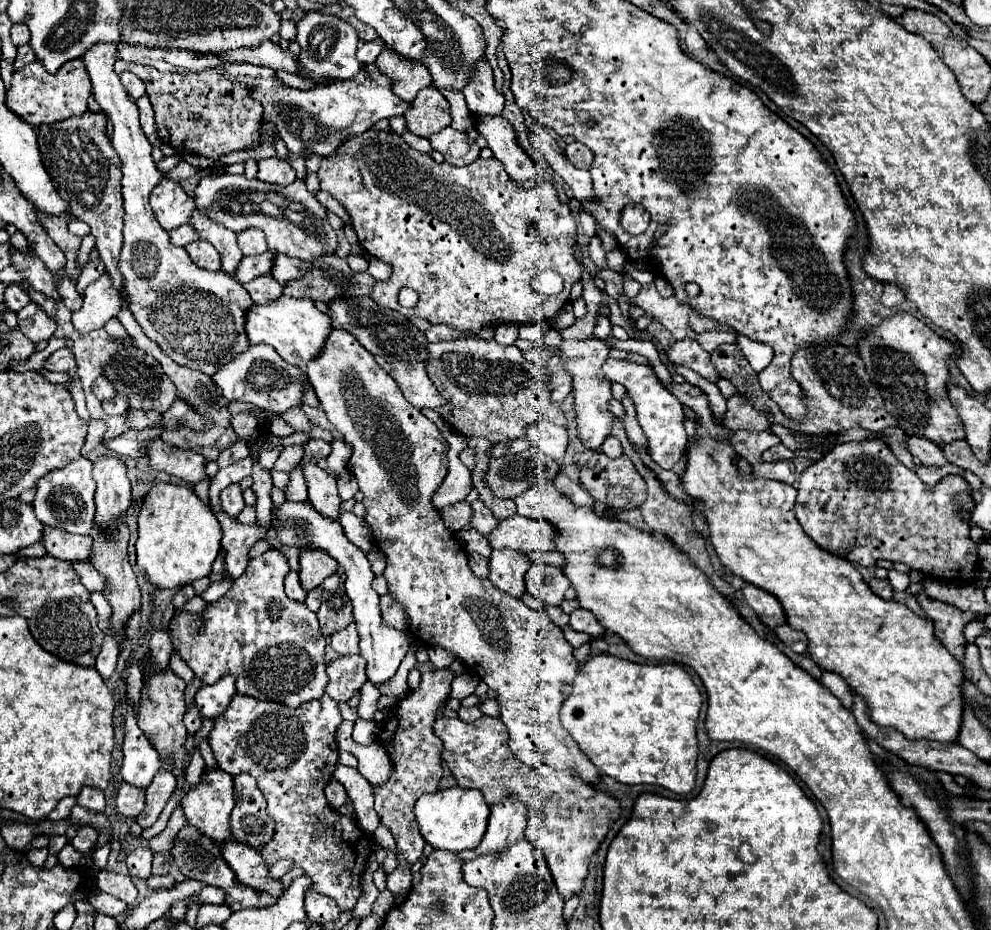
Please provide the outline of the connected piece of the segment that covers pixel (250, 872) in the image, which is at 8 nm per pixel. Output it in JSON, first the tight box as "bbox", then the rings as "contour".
{"bbox":[221,838,283,896],"contour":[[[229,838],[229,842],[223,842],[221,846],[221,854],[243,884],[267,892],[271,896],[283,894],[281,882],[267,878],[267,864],[255,848]]]}

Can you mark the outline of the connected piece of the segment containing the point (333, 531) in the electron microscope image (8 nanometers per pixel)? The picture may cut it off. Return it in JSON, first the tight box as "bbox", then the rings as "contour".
{"bbox":[271,500,413,686],"contour":[[[285,500],[277,508],[271,510],[271,528],[277,530],[277,540],[283,546],[297,546],[299,550],[323,550],[335,562],[345,570],[347,574],[347,596],[353,602],[353,616],[355,624],[359,630],[359,646],[361,646],[361,656],[367,660],[367,678],[375,682],[377,686],[383,684],[385,680],[393,678],[401,660],[407,656],[413,640],[409,638],[407,632],[397,632],[389,626],[381,624],[381,610],[379,610],[379,596],[371,588],[371,580],[375,578],[371,572],[371,564],[365,558],[365,552],[357,548],[349,538],[345,536],[341,524],[333,518],[323,516],[321,512],[313,510],[309,500],[303,502],[291,502]]]}

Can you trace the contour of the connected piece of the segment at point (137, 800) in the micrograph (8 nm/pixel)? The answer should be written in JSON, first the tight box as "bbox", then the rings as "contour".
{"bbox":[115,782,147,818],"contour":[[[121,782],[119,792],[115,796],[115,804],[121,816],[125,818],[137,818],[145,806],[147,806],[147,798],[145,798],[145,790],[139,790],[127,782]]]}

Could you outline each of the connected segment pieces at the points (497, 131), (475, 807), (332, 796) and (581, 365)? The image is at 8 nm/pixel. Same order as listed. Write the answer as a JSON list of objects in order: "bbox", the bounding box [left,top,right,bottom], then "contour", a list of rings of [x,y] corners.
[{"bbox":[477,118,537,182],"contour":[[[477,118],[477,130],[487,138],[493,156],[503,164],[505,172],[515,182],[535,180],[537,170],[533,160],[519,148],[515,132],[505,118]]]},{"bbox":[415,788,491,852],"contour":[[[447,788],[437,790],[433,794],[423,794],[415,802],[415,816],[421,828],[421,834],[427,844],[431,844],[435,850],[449,850],[449,852],[461,852],[477,848],[483,840],[483,834],[487,830],[487,818],[491,810],[483,798],[481,790],[467,790],[467,788]]]},{"bbox":[325,778,349,808],"contour":[[[335,778],[325,786],[325,794],[327,794],[327,802],[331,802],[331,806],[335,806],[335,808],[341,808],[349,800],[345,786]]]},{"bbox":[561,336,615,452],"contour":[[[595,336],[585,338],[585,340],[563,340],[561,342],[563,368],[573,378],[571,394],[575,398],[575,422],[579,430],[579,440],[583,442],[585,448],[595,450],[595,452],[601,448],[603,440],[611,434],[613,420],[615,420],[615,416],[609,410],[609,400],[613,398],[611,384],[603,378],[603,372],[601,372],[607,352],[609,352],[609,346]]]}]

